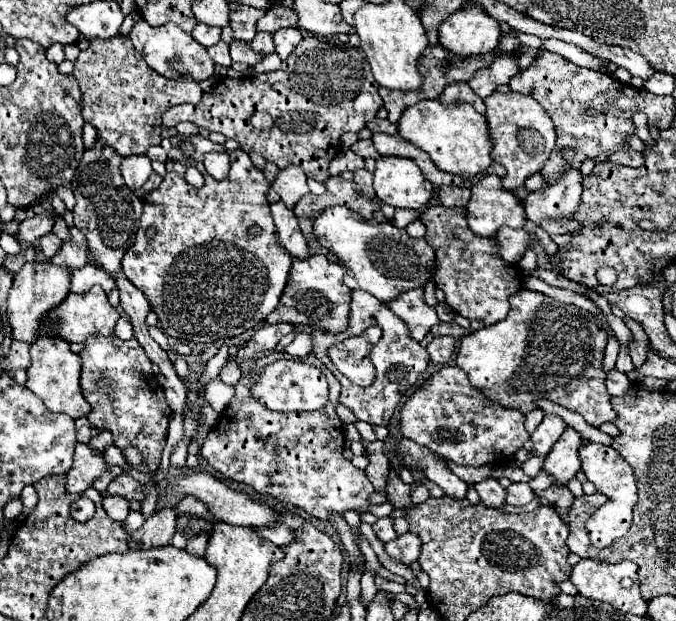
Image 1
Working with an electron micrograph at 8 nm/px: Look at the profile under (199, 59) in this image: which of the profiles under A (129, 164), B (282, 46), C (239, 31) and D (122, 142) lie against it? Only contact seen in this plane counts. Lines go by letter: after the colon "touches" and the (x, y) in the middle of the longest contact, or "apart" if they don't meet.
A: apart
B: apart
C: apart
D: touches (155, 70)

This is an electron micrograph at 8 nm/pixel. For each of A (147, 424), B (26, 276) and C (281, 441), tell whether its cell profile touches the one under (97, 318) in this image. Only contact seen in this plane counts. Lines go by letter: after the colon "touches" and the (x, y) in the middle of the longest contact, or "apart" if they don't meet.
A: touches (99, 333)
B: touches (48, 311)
C: apart

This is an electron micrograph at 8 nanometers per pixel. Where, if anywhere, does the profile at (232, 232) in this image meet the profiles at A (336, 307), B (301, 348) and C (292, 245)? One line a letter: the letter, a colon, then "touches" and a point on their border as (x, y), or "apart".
A: touches (282, 290)
B: apart
C: touches (277, 232)

